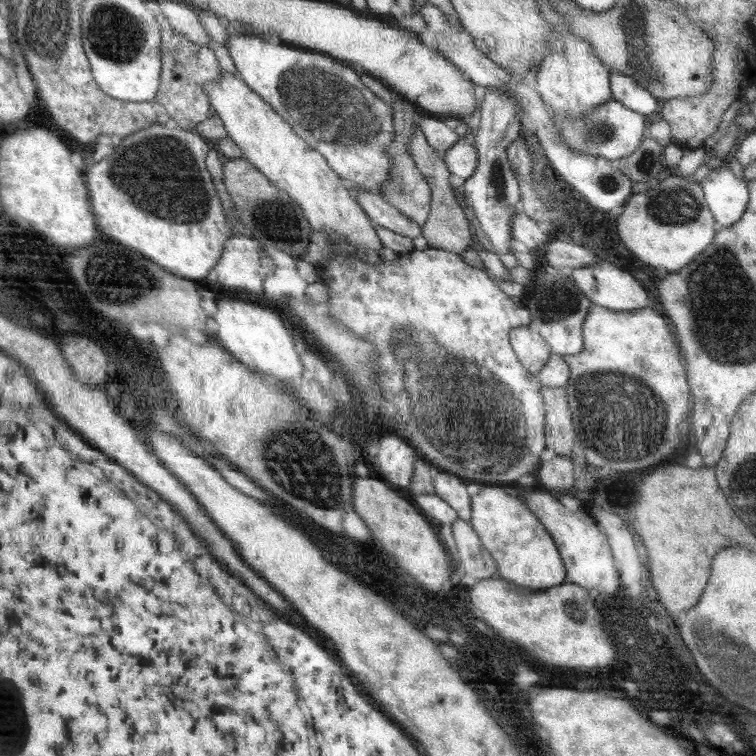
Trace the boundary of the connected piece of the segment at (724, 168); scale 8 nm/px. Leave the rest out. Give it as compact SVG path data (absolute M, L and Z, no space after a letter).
M717 163L701 183L707 205L721 226L728 228L736 224L749 201L747 182L736 177L726 163Z

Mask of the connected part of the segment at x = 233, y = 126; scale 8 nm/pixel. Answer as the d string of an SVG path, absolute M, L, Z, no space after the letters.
M222 70L216 82L205 84L205 91L213 114L222 120L229 137L242 149L243 157L263 171L280 190L299 202L314 230L338 235L357 249L379 251L382 248L374 223L368 218L350 184L336 174L323 154L300 138L291 124L271 103L256 94L244 79Z

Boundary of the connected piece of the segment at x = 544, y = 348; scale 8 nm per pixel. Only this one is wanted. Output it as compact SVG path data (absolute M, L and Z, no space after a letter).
M519 326L512 330L510 341L519 361L532 374L538 374L550 360L550 344L539 331L530 326Z

